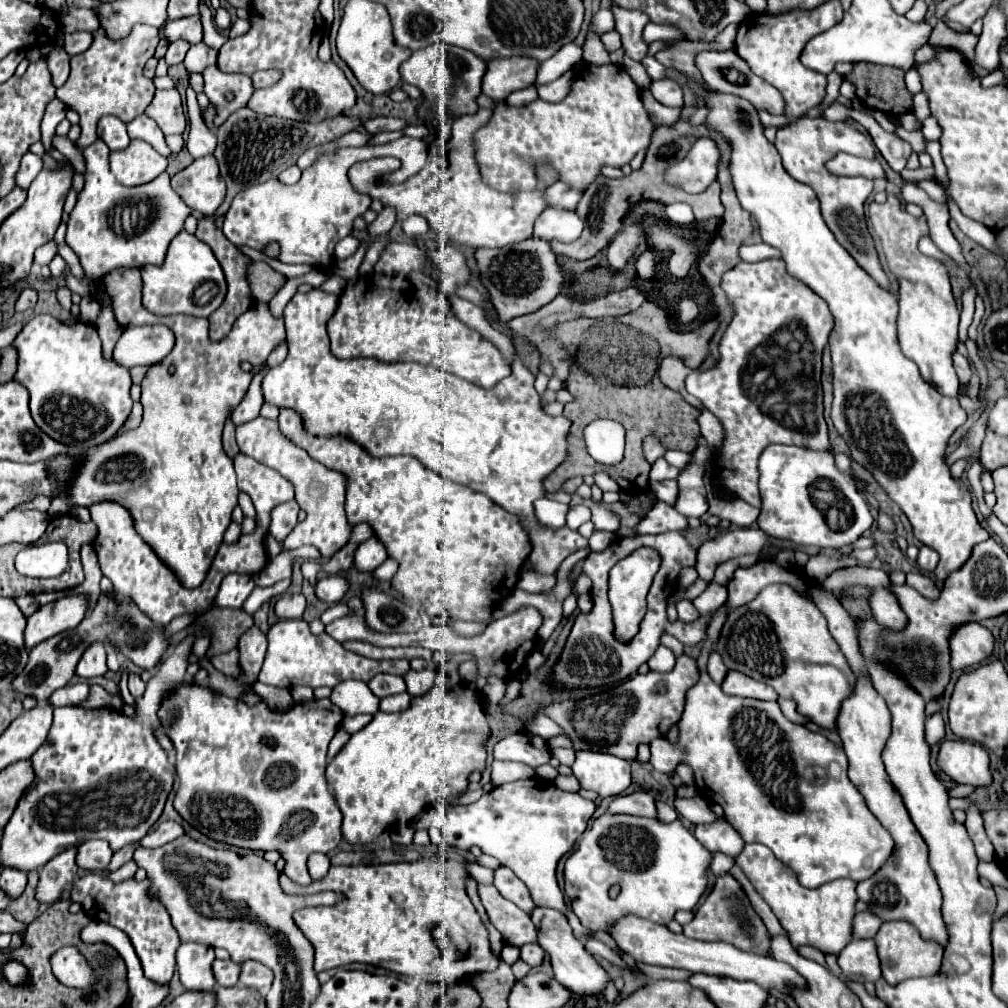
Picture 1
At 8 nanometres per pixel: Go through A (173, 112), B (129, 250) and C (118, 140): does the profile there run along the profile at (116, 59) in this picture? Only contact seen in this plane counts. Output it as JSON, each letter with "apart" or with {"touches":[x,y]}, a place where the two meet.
{"A":{"touches":[150,102]},"B":{"touches":[88,144]},"C":{"touches":[108,114]}}

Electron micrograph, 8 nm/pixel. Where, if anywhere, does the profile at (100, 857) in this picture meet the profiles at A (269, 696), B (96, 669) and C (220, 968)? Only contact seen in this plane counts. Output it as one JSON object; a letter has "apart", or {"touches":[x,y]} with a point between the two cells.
{"A":"apart","B":"apart","C":"apart"}

